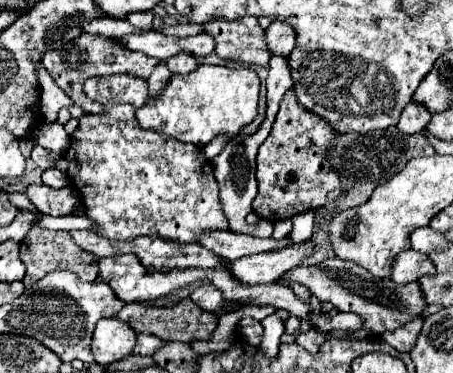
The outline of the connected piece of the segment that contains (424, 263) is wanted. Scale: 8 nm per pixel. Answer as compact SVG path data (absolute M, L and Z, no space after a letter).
M407 249L395 257L393 269L391 269L391 279L395 283L409 283L409 281L417 281L423 275L431 275L433 271L435 271L435 267L427 255Z

